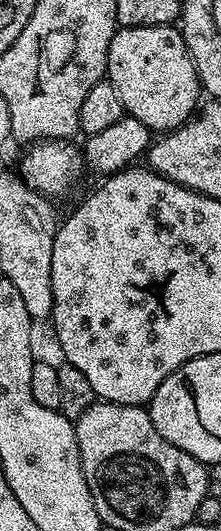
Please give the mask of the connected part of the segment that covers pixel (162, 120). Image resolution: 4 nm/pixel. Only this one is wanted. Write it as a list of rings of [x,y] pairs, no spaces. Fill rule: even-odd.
[[[170,25],[117,28],[114,39],[110,39],[106,80],[118,91],[125,114],[160,135],[189,120],[197,112],[196,100],[202,97],[200,79],[183,35]]]

